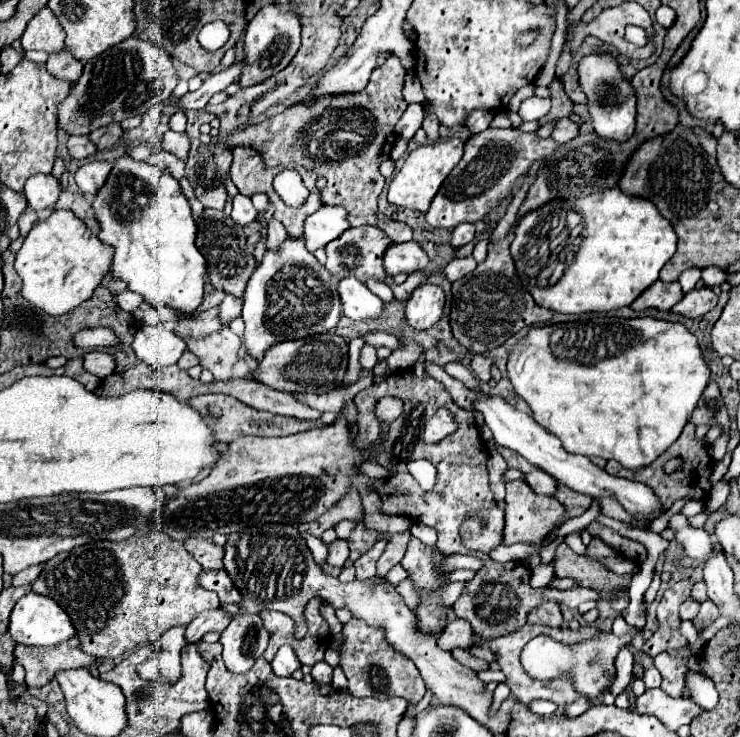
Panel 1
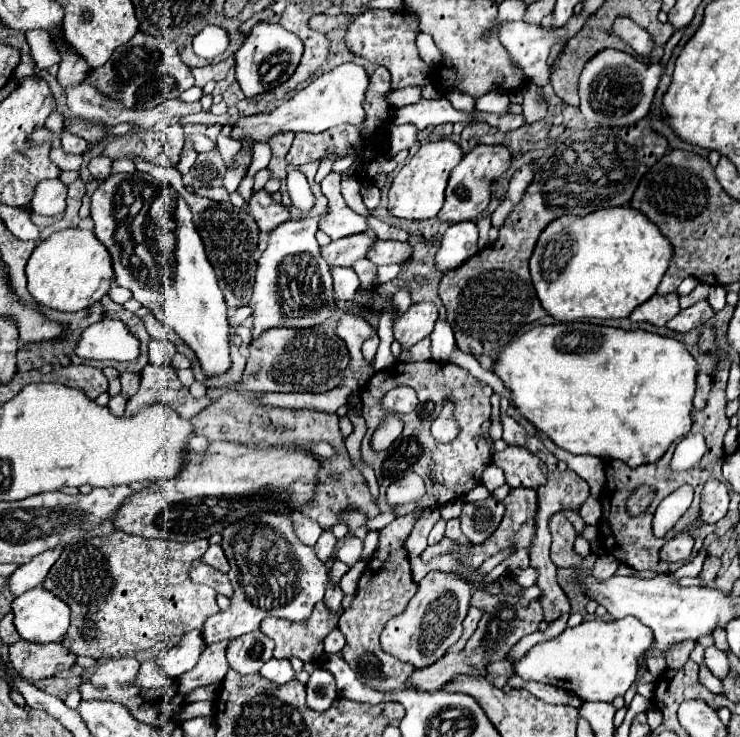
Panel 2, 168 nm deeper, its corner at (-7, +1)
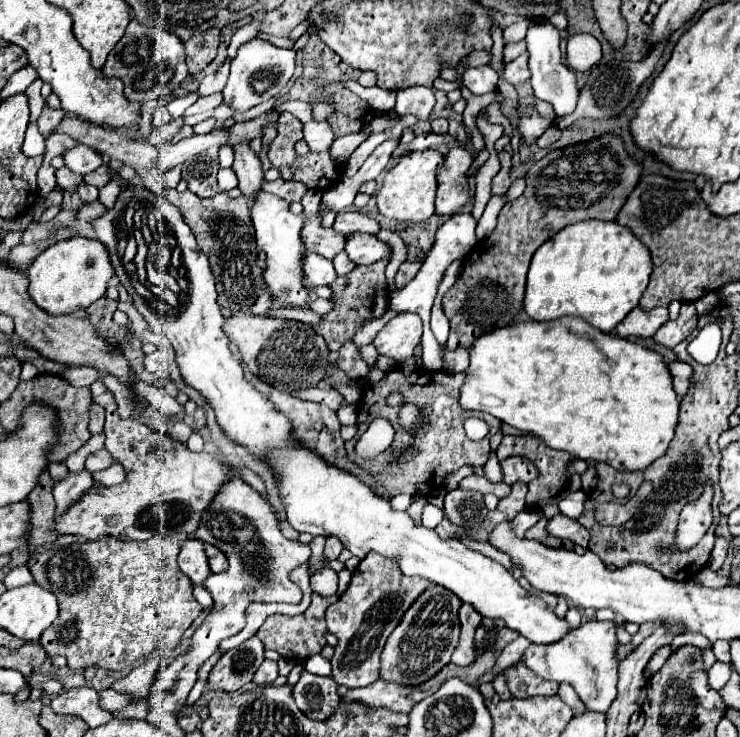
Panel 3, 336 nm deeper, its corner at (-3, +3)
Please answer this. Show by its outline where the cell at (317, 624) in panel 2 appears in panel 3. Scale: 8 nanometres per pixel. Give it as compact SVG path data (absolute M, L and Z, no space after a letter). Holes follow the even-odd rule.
M313 593L311 605L309 605L309 609L305 613L295 615L295 617L289 617L289 615L269 615L265 619L265 623L261 625L261 629L257 631L257 637L263 641L265 649L273 649L273 651L281 653L281 657L285 657L285 659L305 661L307 657L311 657L315 653L321 653L321 647L327 643L325 641L325 633L327 633L325 611L337 599L339 599L339 595L319 597L317 593Z

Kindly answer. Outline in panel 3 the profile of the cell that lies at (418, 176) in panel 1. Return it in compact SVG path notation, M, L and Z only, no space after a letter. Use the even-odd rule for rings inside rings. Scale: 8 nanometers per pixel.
M435 149L425 151L411 151L405 153L397 165L393 165L383 181L381 191L377 193L377 207L379 213L387 219L397 221L425 221L435 213L435 191L437 191L437 171L443 167L445 155Z

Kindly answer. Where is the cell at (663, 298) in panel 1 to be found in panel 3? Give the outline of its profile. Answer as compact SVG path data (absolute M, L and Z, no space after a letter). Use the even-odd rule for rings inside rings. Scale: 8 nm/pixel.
M635 307L619 325L617 335L619 337L653 337L655 331L669 319L667 307L655 307L651 311L645 311L641 307Z

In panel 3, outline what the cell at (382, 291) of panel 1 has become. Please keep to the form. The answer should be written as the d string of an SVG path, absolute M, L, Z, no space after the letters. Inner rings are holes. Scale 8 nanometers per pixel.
M339 253L339 255L333 259L333 265L335 265L335 269L337 269L339 275L347 275L349 271L355 269L357 263L351 263L351 259L349 259L345 253Z

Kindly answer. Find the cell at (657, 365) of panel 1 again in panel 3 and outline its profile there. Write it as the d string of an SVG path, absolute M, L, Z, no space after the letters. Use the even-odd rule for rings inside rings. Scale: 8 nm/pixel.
M561 317L549 323L525 321L495 329L471 347L471 365L461 389L463 409L491 413L519 431L527 431L545 441L551 449L561 449L591 463L605 461L619 471L639 471L661 457L679 423L679 397L663 355L645 349L623 337L601 333L577 317Z

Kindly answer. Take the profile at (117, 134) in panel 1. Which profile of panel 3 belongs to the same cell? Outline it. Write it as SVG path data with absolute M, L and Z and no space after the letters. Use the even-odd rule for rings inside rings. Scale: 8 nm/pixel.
M45 105L43 113L41 113L41 117L39 117L39 131L41 131L41 135L43 135L43 137L51 135L51 133L61 125L61 121L63 121L65 117L67 117L67 113L65 113L63 109L51 109L51 107Z

